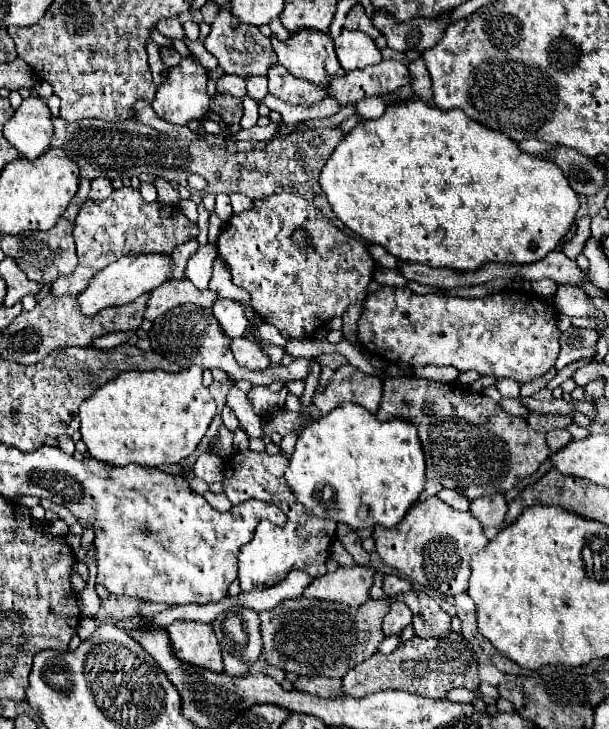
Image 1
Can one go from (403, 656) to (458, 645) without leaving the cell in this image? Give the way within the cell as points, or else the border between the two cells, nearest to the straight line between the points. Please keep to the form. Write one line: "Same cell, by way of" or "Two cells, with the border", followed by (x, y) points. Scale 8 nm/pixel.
Same cell, by way of (430, 652)

